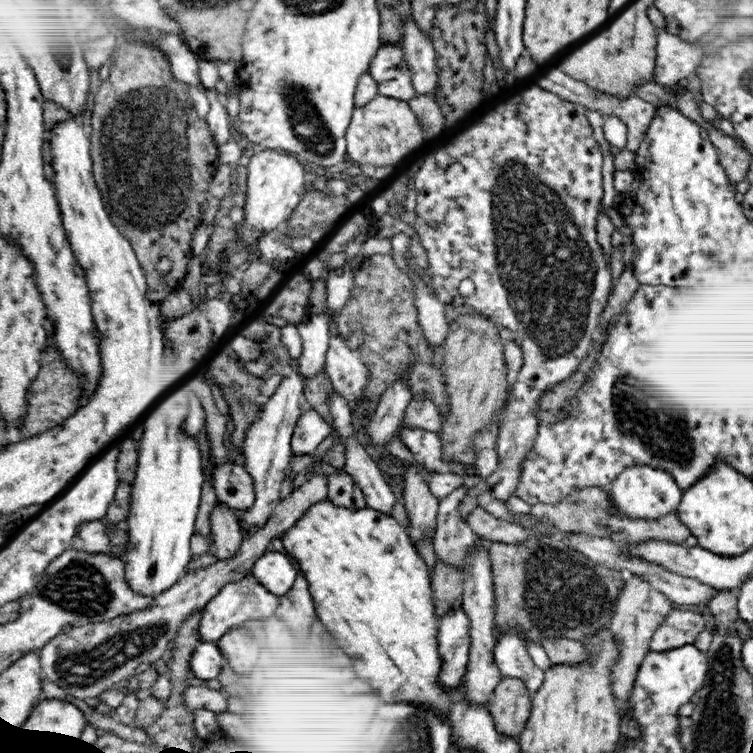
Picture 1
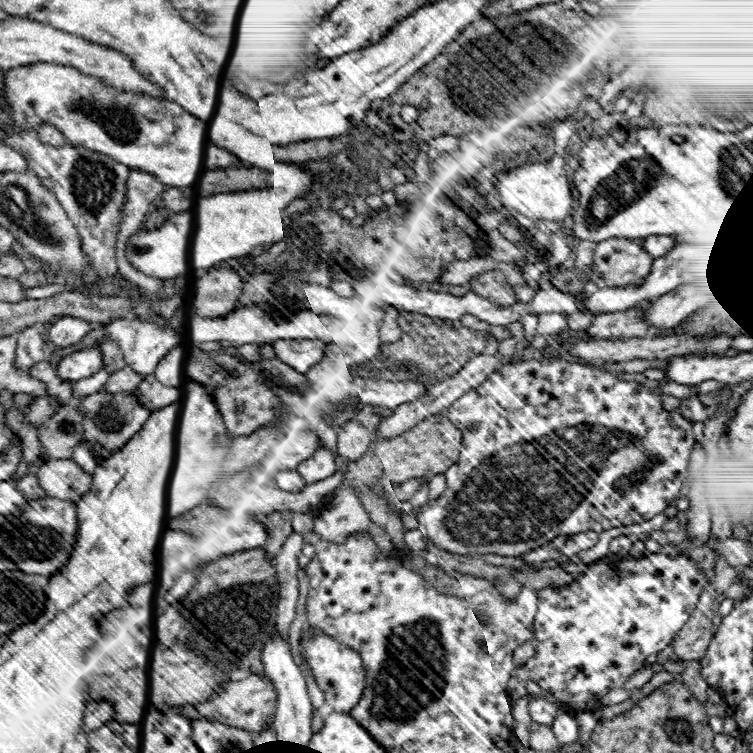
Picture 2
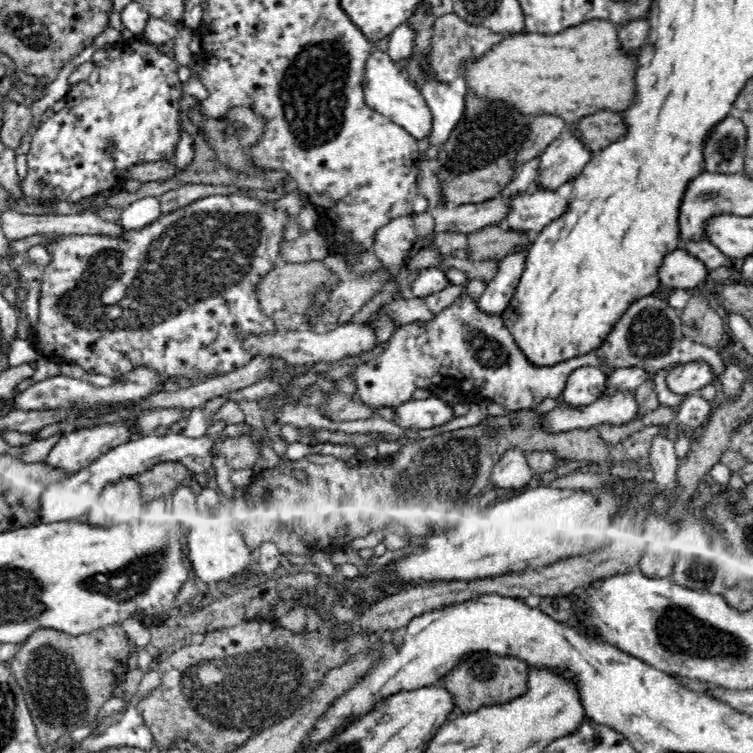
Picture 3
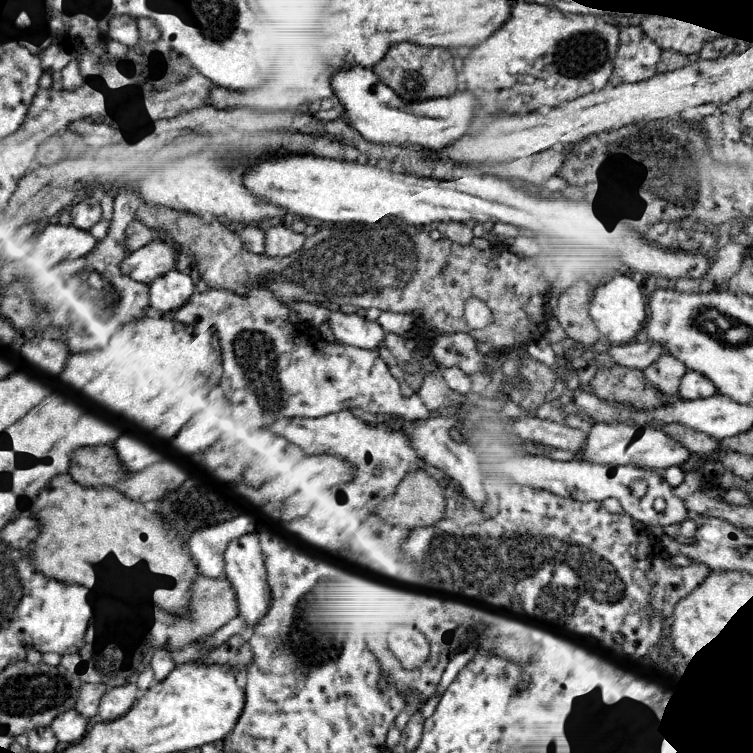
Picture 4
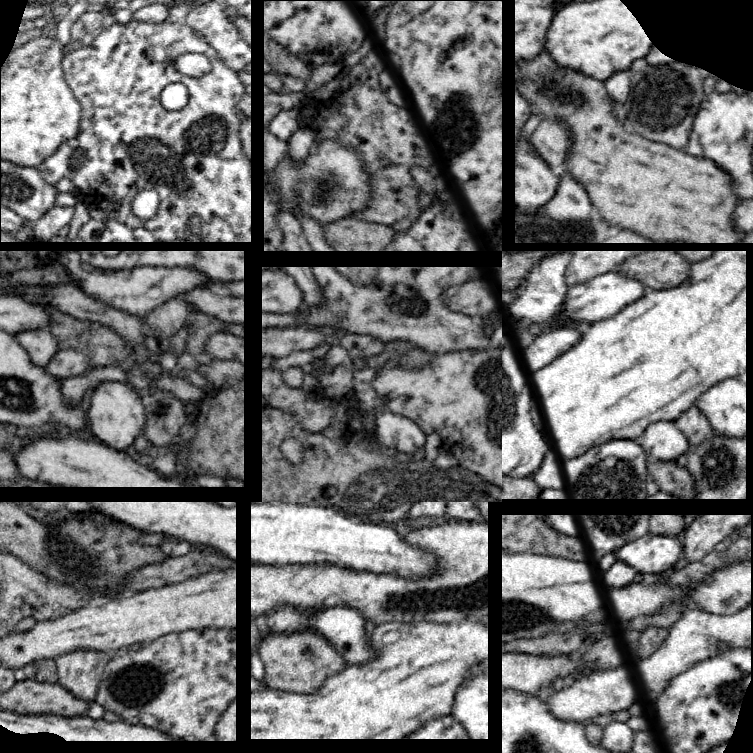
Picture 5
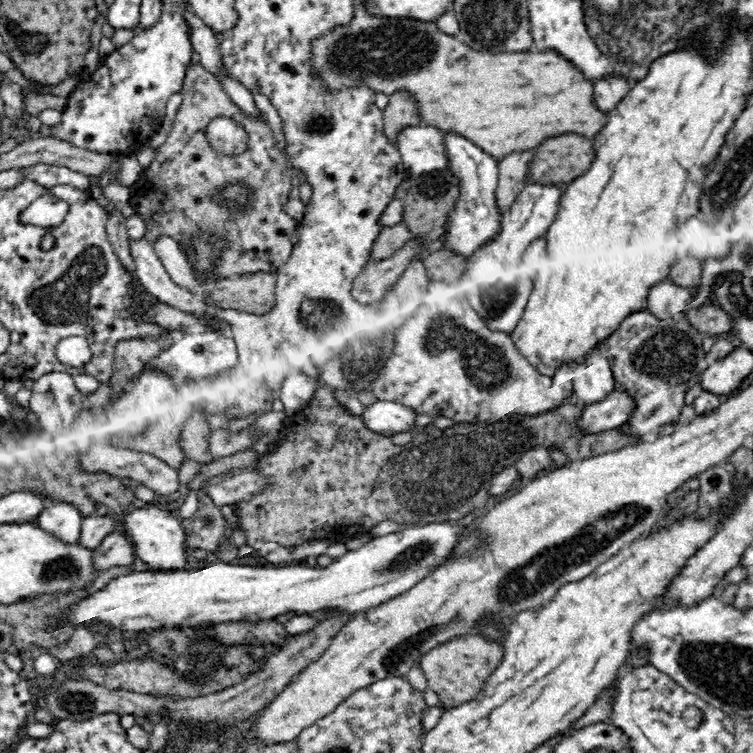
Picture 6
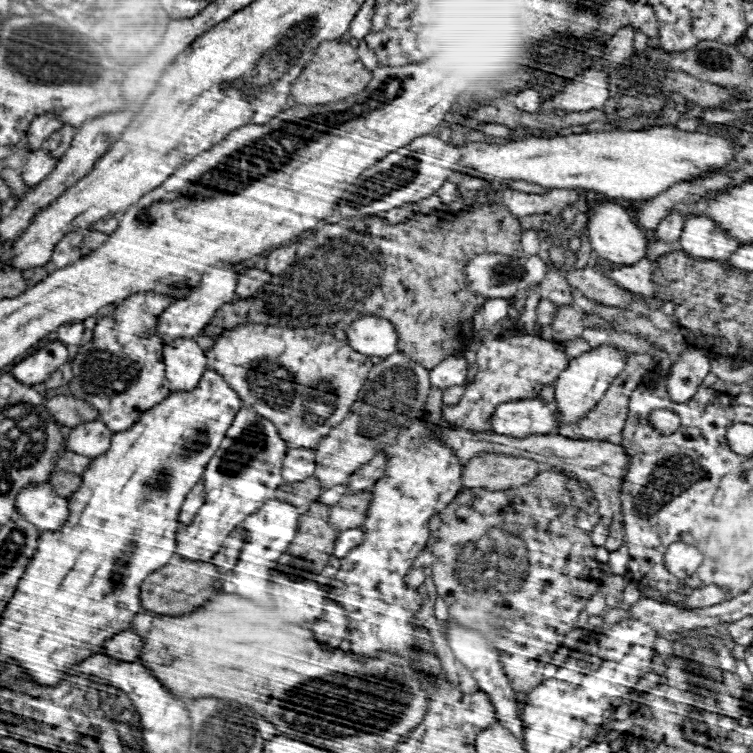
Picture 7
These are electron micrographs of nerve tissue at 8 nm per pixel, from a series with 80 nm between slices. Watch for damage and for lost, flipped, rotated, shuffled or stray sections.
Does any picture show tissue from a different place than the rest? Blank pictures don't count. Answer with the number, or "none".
none

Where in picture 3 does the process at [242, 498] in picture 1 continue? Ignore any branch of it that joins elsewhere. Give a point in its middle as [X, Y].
[511, 470]

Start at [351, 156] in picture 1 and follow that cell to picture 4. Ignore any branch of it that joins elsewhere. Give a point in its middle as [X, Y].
[664, 374]

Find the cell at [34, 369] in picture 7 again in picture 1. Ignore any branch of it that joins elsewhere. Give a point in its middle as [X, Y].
[241, 649]

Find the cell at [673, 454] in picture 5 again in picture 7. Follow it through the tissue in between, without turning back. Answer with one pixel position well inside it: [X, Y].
[90, 440]

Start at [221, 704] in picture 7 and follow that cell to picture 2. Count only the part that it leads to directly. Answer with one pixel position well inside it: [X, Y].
[229, 752]

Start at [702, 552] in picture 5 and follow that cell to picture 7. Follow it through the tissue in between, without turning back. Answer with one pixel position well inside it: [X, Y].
[12, 427]

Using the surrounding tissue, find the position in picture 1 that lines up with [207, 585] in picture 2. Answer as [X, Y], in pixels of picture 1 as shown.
[516, 592]

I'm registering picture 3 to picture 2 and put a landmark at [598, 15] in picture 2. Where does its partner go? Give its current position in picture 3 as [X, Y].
[178, 750]

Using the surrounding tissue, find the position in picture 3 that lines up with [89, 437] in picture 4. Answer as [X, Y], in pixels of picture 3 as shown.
[607, 153]

